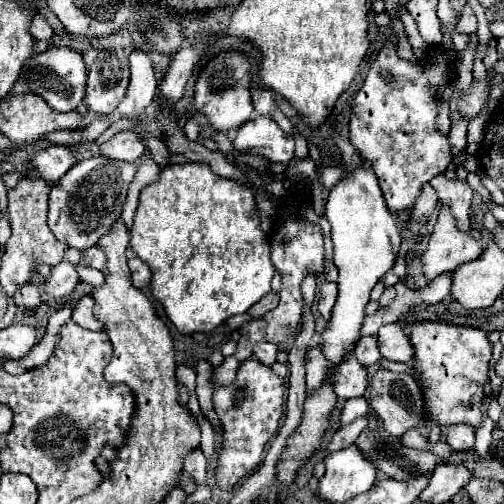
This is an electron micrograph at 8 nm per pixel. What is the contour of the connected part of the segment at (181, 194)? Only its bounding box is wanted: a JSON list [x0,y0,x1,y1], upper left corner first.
[131,163,275,333]

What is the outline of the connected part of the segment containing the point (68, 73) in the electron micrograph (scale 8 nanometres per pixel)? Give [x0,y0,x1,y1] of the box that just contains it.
[25,47,85,111]

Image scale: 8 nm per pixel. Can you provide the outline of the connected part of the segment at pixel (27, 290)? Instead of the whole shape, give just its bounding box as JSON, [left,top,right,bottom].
[13,283,41,311]

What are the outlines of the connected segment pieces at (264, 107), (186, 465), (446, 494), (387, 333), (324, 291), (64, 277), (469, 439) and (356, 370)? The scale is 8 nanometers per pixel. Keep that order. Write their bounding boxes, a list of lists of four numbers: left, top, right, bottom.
[[253,87,277,115],[183,447,207,485],[419,465,471,503],[377,321,413,361],[319,281,337,321],[45,263,79,297],[445,425,475,451],[331,355,367,401]]

